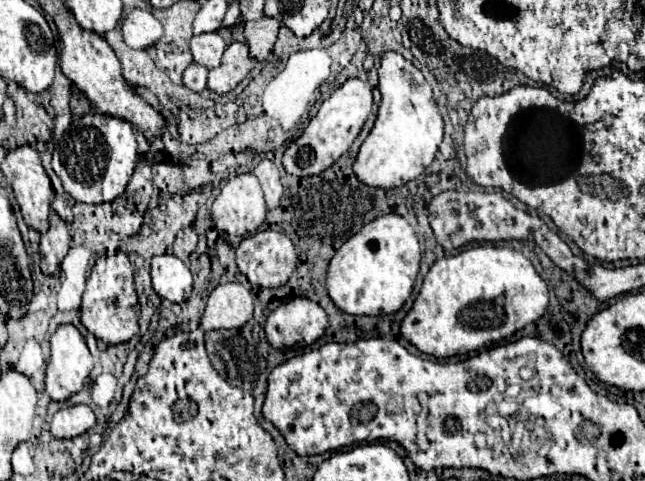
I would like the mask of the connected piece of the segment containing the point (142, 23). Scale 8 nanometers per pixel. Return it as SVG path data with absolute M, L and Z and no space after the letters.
M132 9L124 21L122 21L122 35L128 47L132 49L148 49L152 47L160 37L164 29L152 13L146 9Z

